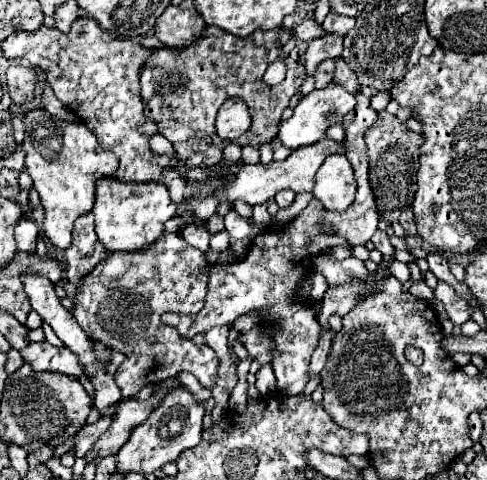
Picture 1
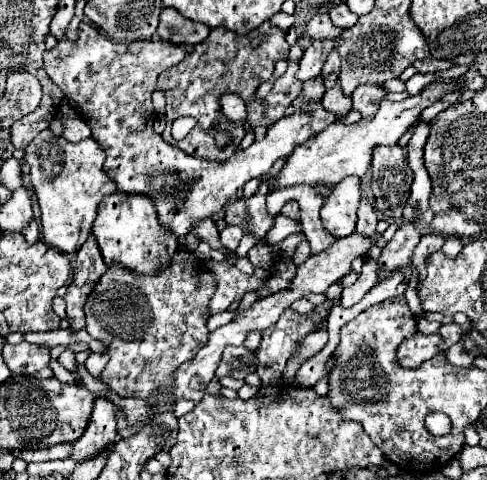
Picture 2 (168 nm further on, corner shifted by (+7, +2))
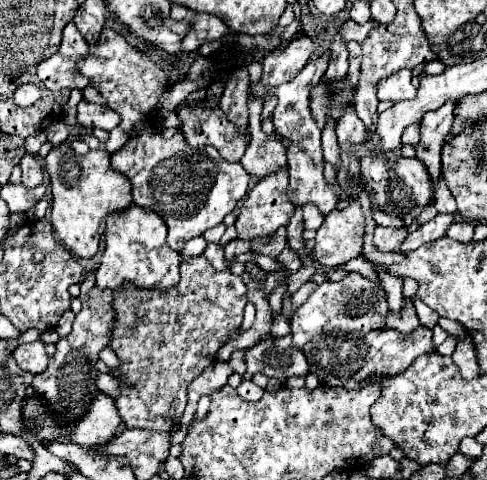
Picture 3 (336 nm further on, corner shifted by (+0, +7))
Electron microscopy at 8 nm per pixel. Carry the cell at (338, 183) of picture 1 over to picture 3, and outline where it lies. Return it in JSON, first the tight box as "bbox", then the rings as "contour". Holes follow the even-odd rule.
{"bbox":[315,202,365,266],"contour":[[[351,202],[345,210],[333,210],[317,230],[315,258],[321,266],[341,266],[363,254],[365,218],[361,202]]]}

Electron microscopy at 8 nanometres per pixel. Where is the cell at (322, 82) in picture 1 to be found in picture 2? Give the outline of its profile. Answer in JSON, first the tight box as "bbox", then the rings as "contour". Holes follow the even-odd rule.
{"bbox":[322,51,340,87],"contour":[[[332,51],[324,63],[324,69],[322,69],[322,79],[324,79],[324,87],[332,87],[334,81],[338,79],[338,73],[340,73],[340,57],[336,51]]]}

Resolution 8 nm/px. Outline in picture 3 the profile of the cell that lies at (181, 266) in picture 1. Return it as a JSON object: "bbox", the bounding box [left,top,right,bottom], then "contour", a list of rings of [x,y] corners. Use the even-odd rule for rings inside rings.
{"bbox":[111,256,247,430],"contour":[[[195,256],[189,262],[183,262],[181,280],[171,292],[155,292],[155,290],[137,290],[123,288],[115,292],[115,332],[111,340],[111,348],[121,358],[123,366],[119,372],[123,374],[121,396],[115,398],[117,410],[127,428],[145,428],[145,430],[171,430],[179,426],[181,414],[187,404],[187,386],[209,366],[215,362],[217,350],[225,344],[227,336],[241,326],[243,308],[247,304],[245,296],[247,288],[239,276],[233,276],[229,270],[215,270],[205,256]]]}

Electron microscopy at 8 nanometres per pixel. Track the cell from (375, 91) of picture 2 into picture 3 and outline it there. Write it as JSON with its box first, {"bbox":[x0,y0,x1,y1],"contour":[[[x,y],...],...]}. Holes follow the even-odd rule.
{"bbox":[377,70,415,102],"contour":[[[399,70],[397,74],[383,78],[377,84],[377,96],[379,100],[391,100],[391,102],[399,102],[399,100],[409,100],[415,98],[415,88],[411,84],[411,76],[413,70]]]}

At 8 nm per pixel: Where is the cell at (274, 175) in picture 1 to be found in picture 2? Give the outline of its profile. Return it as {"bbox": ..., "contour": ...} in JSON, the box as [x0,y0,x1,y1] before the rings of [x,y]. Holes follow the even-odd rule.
{"bbox":[260,81,456,191],"contour":[[[434,81],[434,83],[426,85],[418,95],[406,97],[400,103],[384,99],[380,103],[378,113],[372,119],[368,119],[368,121],[358,121],[354,125],[332,123],[324,131],[314,135],[312,139],[308,139],[302,145],[298,145],[294,149],[294,153],[288,157],[286,165],[278,171],[278,175],[266,177],[260,185],[268,185],[268,191],[276,191],[276,189],[294,187],[294,185],[300,185],[300,183],[306,183],[306,185],[338,183],[346,175],[364,177],[364,173],[370,167],[372,147],[376,147],[376,145],[394,145],[406,133],[406,129],[420,117],[420,113],[428,105],[432,105],[444,93],[454,91],[454,89],[456,89],[456,85],[452,85],[452,83],[438,83],[438,81]]]}

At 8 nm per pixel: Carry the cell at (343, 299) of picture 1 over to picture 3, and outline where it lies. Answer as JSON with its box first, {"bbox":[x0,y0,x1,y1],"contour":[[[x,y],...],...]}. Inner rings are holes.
{"bbox":[417,102,455,186],"contour":[[[447,102],[439,110],[427,112],[421,120],[421,142],[417,146],[417,158],[427,166],[433,186],[441,176],[441,148],[447,142],[451,130],[453,108],[455,102]]]}

